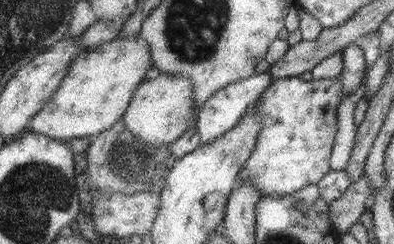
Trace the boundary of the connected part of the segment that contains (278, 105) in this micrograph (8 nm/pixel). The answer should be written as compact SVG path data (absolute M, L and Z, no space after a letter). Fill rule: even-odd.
M299 77L272 79L261 97L253 105L254 111L259 114L263 123L262 128L258 131L253 152L250 153L250 156L243 164L243 169L239 172L239 178L250 181L261 192L261 197L264 195L286 196L286 194L294 196L294 194L299 194L302 190L305 190L309 184L318 184L320 178L325 174L328 174L331 169L329 165L329 156L337 131L337 106L341 101L341 92L343 92L343 86L341 85L341 80L338 77L334 77L333 79L311 79L309 81L302 80Z

